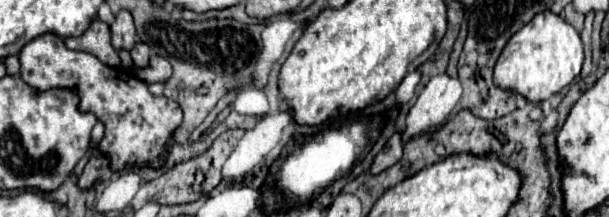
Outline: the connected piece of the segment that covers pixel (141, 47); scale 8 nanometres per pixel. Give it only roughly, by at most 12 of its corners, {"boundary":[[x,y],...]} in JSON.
{"boundary":[[136,42],[130,50],[136,66],[148,64],[148,44]]}

